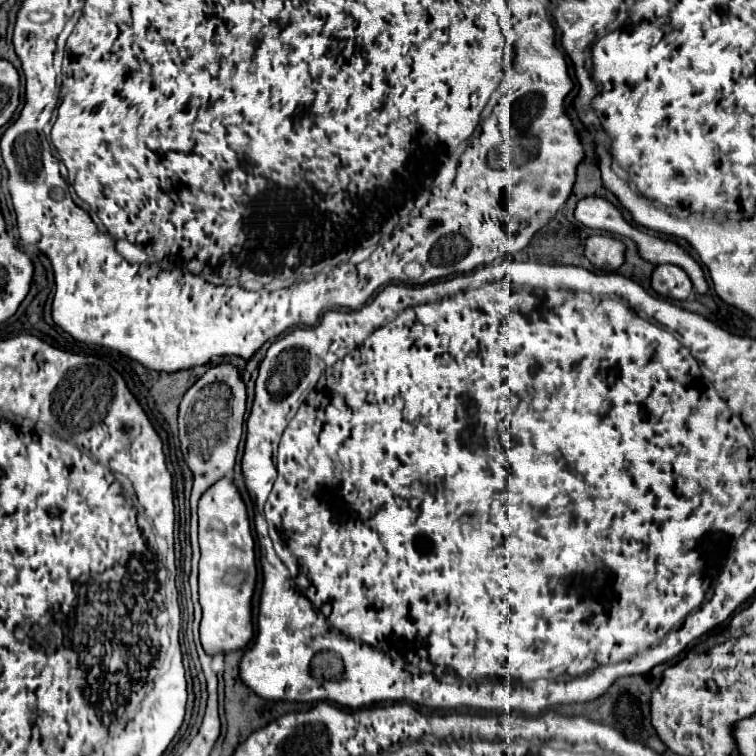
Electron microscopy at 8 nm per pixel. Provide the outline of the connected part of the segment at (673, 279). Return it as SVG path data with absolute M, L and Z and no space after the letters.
M657 265L651 275L651 287L669 299L683 301L691 295L693 285L687 273L677 265Z

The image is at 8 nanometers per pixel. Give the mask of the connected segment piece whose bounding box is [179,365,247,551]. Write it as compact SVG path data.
M233 365L211 367L189 391L183 395L179 405L179 441L185 465L193 473L191 491L191 547L199 551L197 545L197 501L199 497L219 479L233 473L237 447L243 433L245 417L245 385L241 373Z

